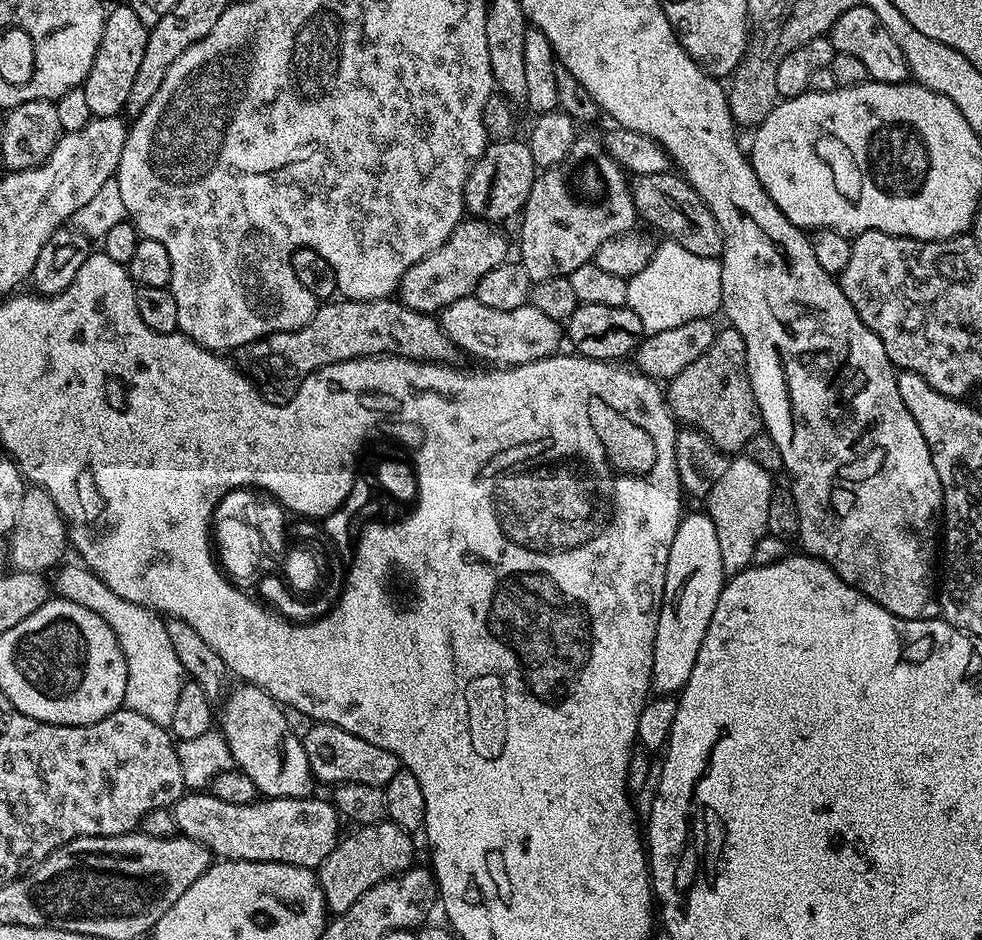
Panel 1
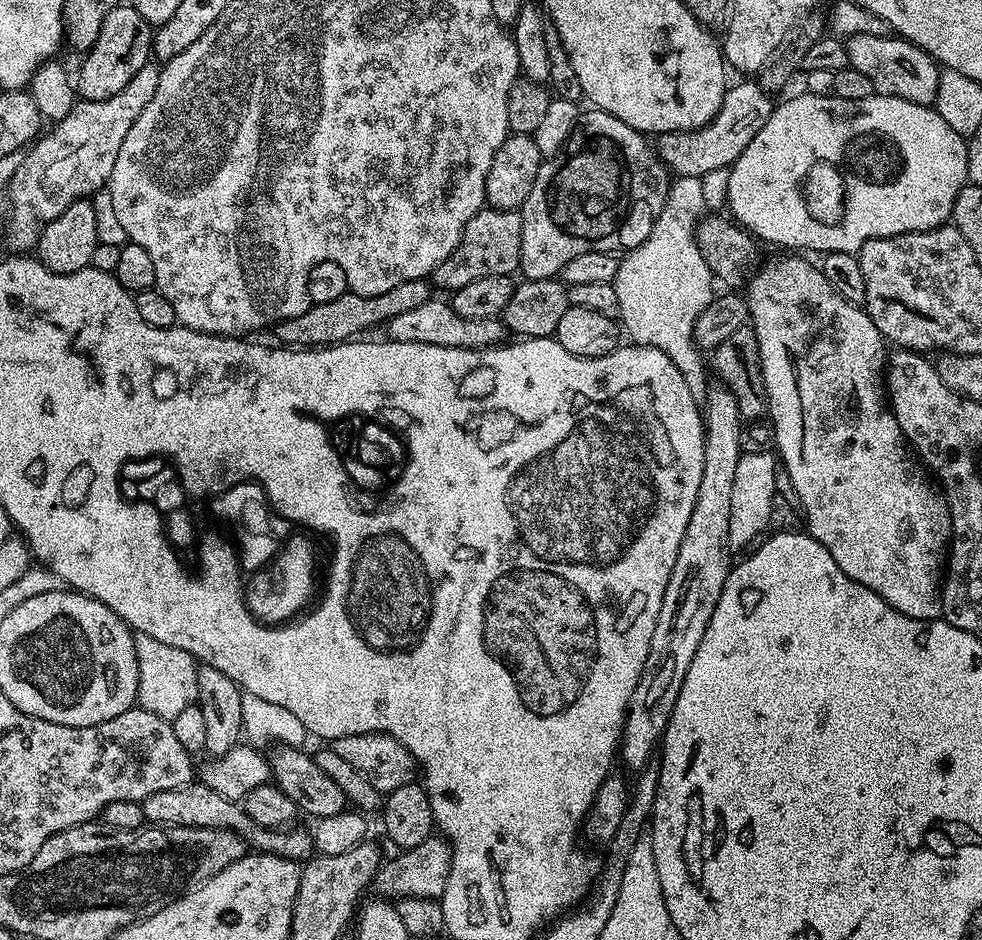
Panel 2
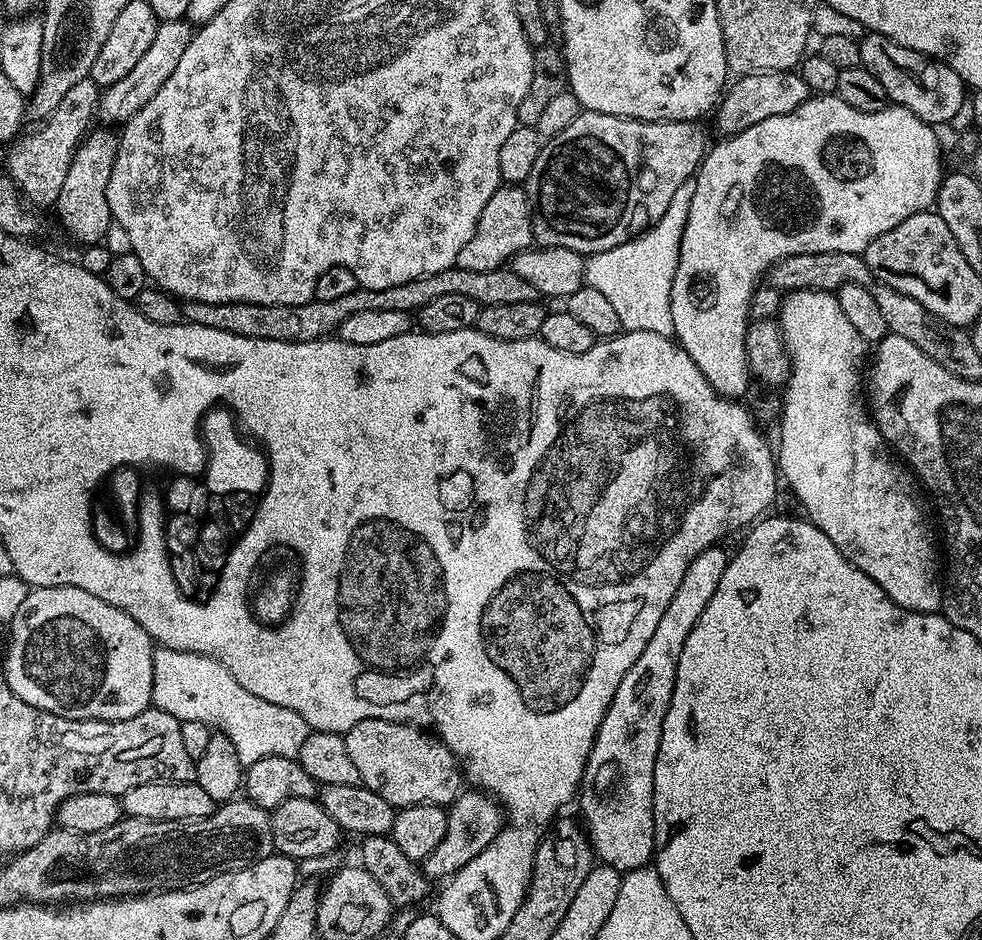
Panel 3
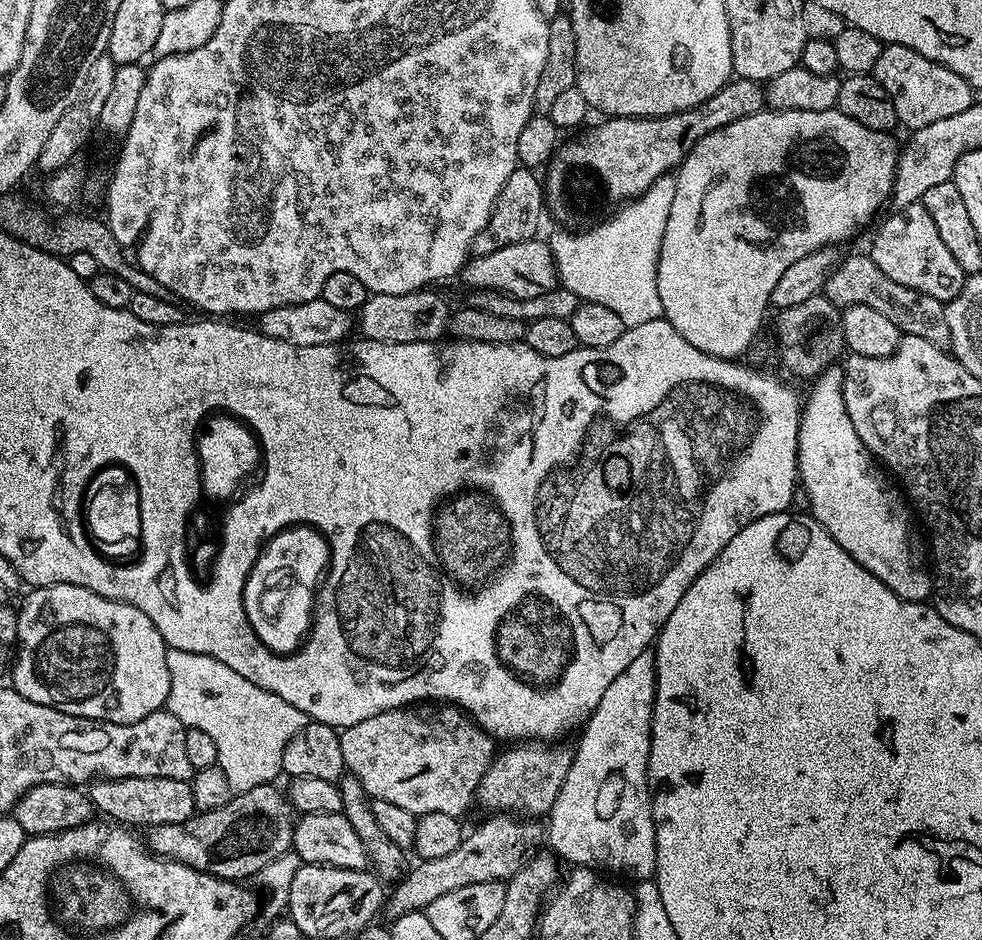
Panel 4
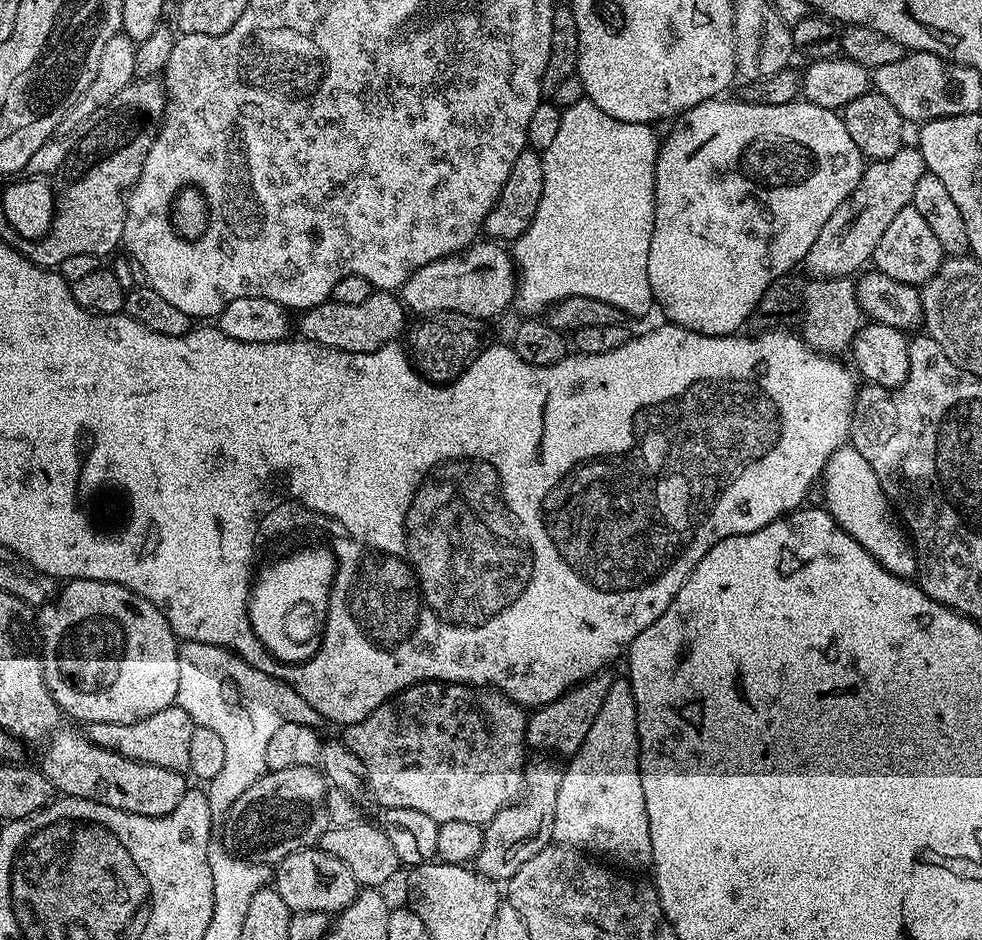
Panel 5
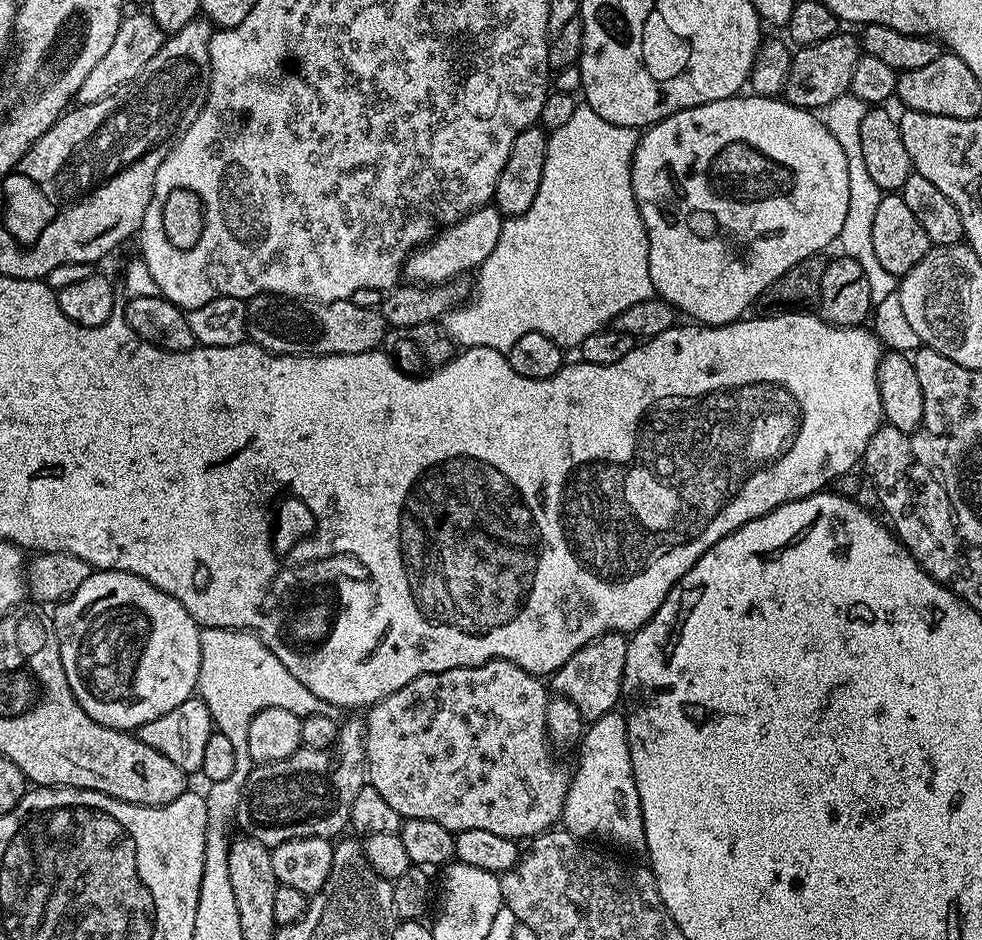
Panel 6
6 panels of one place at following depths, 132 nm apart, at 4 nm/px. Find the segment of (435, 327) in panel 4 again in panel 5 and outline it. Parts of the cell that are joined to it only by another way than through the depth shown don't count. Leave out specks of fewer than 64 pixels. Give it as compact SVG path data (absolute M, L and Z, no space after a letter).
M388 290L373 291L372 296L366 298L366 302L358 302L358 306L346 306L329 299L313 308L303 309L299 316L299 335L303 339L319 344L321 348L333 348L339 352L373 352L383 344L399 341L406 332L404 302L399 295Z

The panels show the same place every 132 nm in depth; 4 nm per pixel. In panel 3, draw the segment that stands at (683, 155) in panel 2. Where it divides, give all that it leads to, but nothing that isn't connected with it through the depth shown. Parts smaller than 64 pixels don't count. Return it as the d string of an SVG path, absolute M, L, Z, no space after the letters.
M799 71L787 72L750 72L739 77L736 85L723 93L722 99L715 109L716 128L721 137L733 136L766 118L774 118L778 114L790 114L790 110L798 110L802 102L810 99L806 82L802 82Z

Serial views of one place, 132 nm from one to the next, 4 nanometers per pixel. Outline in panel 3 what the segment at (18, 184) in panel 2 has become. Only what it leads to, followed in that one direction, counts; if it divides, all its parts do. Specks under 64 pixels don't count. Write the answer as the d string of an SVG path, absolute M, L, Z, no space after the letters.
M187 19L159 21L156 25L154 42L150 42L146 54L142 54L142 59L130 69L130 74L126 74L126 78L114 82L109 88L101 91L98 105L99 119L104 119L105 121L101 121L108 126L116 126L112 124L123 126L130 118L134 118L134 114L138 114L138 110L142 110L142 106L146 106L146 102L150 102L150 98L154 98L154 94L162 90L162 82L166 82L170 74L174 74L174 66L178 66L186 46L190 46L193 35L193 25L189 24Z

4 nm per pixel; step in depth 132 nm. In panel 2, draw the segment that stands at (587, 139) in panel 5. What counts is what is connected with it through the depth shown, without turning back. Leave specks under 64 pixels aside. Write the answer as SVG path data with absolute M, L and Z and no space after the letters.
M677 176L671 181L668 189L668 199L656 217L656 225L652 232L638 247L627 253L628 257L620 260L616 271L616 293L618 294L618 306L620 307L620 320L625 333L633 336L637 345L645 348L657 348L662 350L674 363L678 372L685 379L689 393L696 405L703 407L708 401L708 389L710 376L706 371L706 360L702 357L701 349L697 348L692 339L694 322L698 314L714 298L712 284L714 277L710 266L706 266L706 258L702 258L702 250L696 245L696 226L698 221L705 215L704 209L704 184L705 181L699 176Z

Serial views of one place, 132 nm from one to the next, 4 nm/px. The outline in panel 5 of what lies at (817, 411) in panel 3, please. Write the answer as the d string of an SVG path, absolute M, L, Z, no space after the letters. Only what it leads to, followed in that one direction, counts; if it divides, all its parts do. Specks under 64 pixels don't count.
M845 446L836 451L826 462L822 485L824 484L823 507L829 514L870 553L882 567L890 570L890 574L912 578L917 575L916 549L888 495L882 490L878 482L878 474L870 470L870 462L858 454L858 450Z

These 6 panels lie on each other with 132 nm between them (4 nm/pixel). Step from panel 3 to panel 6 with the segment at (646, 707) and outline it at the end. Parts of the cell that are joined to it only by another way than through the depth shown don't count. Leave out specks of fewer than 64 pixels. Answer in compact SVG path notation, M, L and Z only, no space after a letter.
M613 710L591 721L578 745L579 752L580 766L578 772L573 773L564 804L563 831L585 842L605 840L624 852L643 853L646 849L646 830L623 715Z

